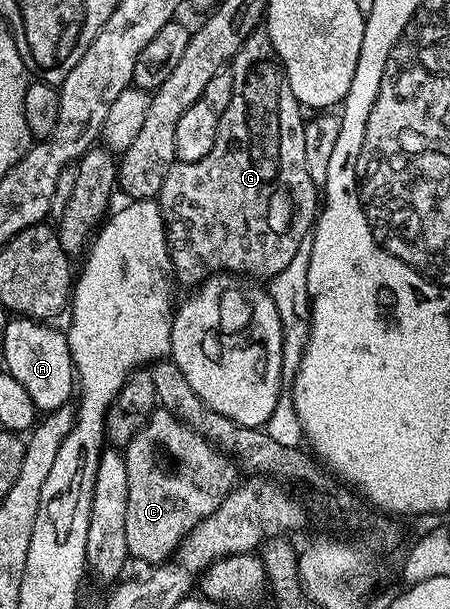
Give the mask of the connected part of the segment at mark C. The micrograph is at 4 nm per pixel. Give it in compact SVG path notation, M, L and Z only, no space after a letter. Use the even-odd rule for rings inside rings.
M157 408L148 417L148 422L141 427L134 439L130 439L130 443L123 450L124 462L126 463L126 479L128 480L128 502L126 503L126 547L129 554L133 558L136 557L140 561L152 561L148 563L163 563L173 556L174 543L183 541L184 536L190 532L194 526L201 521L206 515L210 515L222 503L222 499L226 499L229 493L232 492L234 486L237 484L236 469L238 473L237 462L233 461L227 453L216 448L210 444L206 439L202 439L202 435L198 435L186 423L182 423L174 415L170 415L166 410Z

